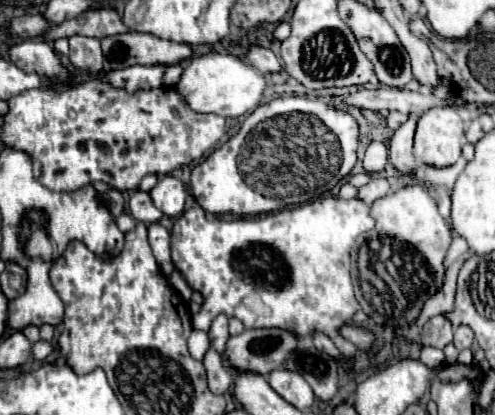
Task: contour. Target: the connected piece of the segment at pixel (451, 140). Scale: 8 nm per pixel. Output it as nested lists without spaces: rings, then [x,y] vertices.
[[[432,107],[420,119],[414,137],[414,157],[432,167],[458,161],[464,141],[464,121],[454,107]]]

